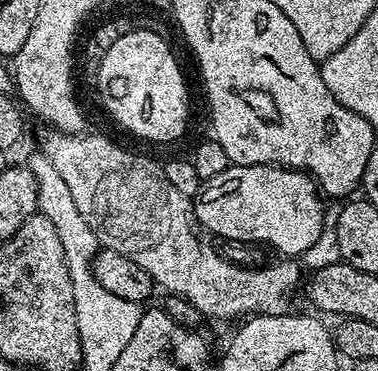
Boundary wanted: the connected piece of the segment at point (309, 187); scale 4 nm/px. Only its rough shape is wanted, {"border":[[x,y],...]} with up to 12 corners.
{"border":[[229,166],[193,213],[213,235],[301,257],[326,200],[308,171]]}

